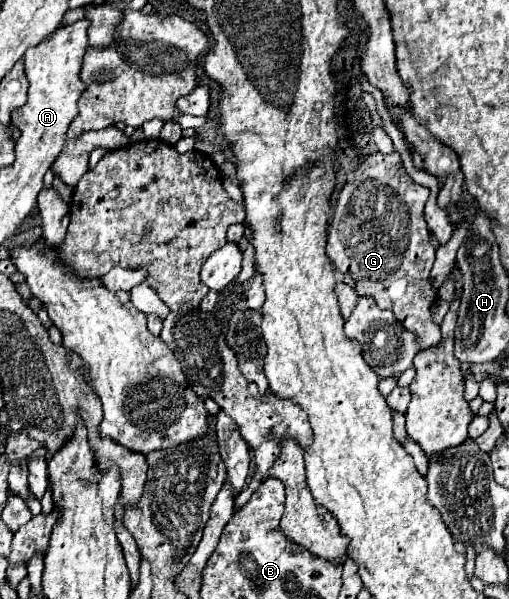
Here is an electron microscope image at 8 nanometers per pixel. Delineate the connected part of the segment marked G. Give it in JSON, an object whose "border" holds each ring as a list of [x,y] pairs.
{"border":[[[373,152],[355,172],[349,174],[345,186],[341,188],[327,236],[327,256],[333,266],[343,274],[349,272],[349,276],[357,282],[355,290],[359,296],[371,296],[381,308],[391,310],[395,318],[403,324],[403,328],[407,328],[407,332],[413,332],[419,338],[419,350],[427,350],[441,342],[439,326],[431,318],[431,306],[437,298],[437,290],[431,286],[435,248],[429,242],[431,236],[423,218],[429,192],[429,188],[419,186],[411,180],[397,152]]]}

